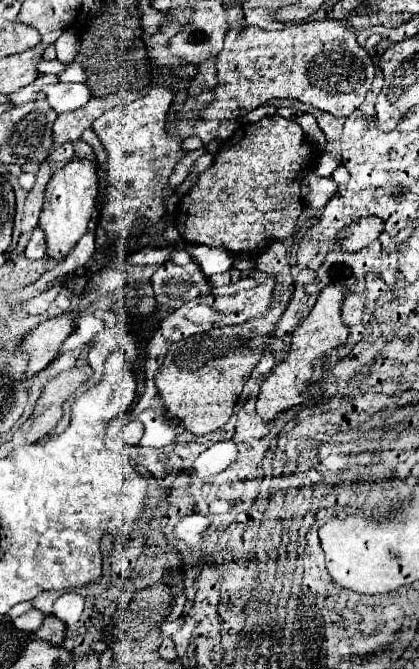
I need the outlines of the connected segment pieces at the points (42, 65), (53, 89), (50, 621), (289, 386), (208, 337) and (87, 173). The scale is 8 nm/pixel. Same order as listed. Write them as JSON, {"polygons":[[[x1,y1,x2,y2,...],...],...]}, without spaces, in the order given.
{"polygons":[[[43,57,37,62,37,68,42,74,59,74,64,70,64,65,58,60,46,60]],[[68,82,50,84,44,88,44,94,52,110,58,114,78,110,90,98,90,90,84,84,68,84]],[[46,616,44,622,42,622,42,626,34,632,34,636,38,640,50,642,52,646,60,646,62,640,64,640,64,622,60,622,54,616]],[[330,284,326,286,314,308,310,310,310,314,298,324,298,328,292,332,292,344,290,344,290,350,284,358,284,362,280,362,262,382,260,386,260,394,258,394,258,400,256,400,256,412,264,418,264,420,272,420,272,418,278,418,278,414,290,406,296,406,300,404,304,398,302,398,302,392,306,386,310,384,316,384,324,378,324,370,322,370,322,364,326,360,326,356,330,354,332,348,340,346,346,336,348,336,348,328,342,324,340,320,340,304,342,304,342,298,344,298,346,290,338,284]],[[286,276,286,280,278,278,274,286,274,302,262,318,250,318,250,322,242,322,242,326,224,326,194,334,170,346,162,366,156,372,154,382,168,416,174,418,178,426,182,424,188,432,202,436,226,424,236,398,242,392,242,386,260,360,264,344,274,332,274,324,282,316,292,296,292,290,292,276]],[[72,156,60,170,52,174,44,190,44,208,38,222,46,234,46,242,48,242,46,254,50,258,64,258,78,242,78,238,88,230,90,212,98,198,98,184,100,182,96,174,96,162,78,156]]]}

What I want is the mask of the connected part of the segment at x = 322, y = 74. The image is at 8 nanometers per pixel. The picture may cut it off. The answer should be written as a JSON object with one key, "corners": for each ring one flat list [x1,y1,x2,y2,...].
{"corners":[[312,20,292,24,284,30,264,30,258,26,242,26,234,22,226,34,224,48,216,56,218,86,214,88,216,98,200,112,200,120,238,120,250,110,266,104,270,98,294,98,302,104,320,108,336,118,350,116,362,102,374,78,372,58,364,48,358,46,356,36,350,28,338,24,336,20]]}

